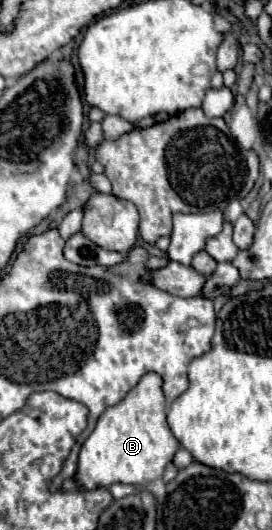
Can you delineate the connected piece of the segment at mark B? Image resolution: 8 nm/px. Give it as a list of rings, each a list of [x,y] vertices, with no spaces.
[[[148,372],[130,390],[130,394],[118,404],[106,410],[94,432],[88,436],[80,450],[78,460],[78,486],[94,490],[98,486],[110,486],[114,482],[144,486],[162,478],[164,468],[172,462],[180,442],[174,438],[166,424],[166,398],[162,392],[162,378],[156,372]]]

